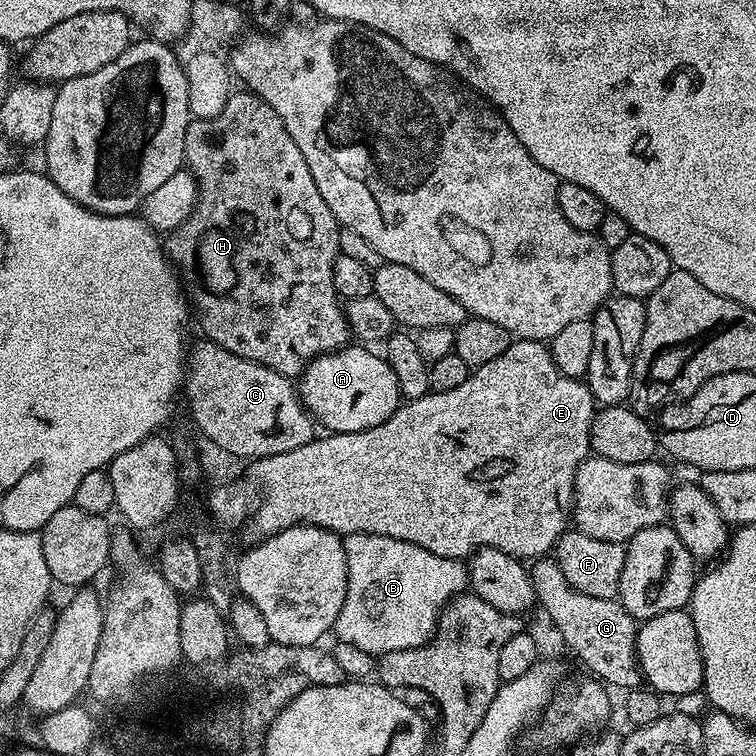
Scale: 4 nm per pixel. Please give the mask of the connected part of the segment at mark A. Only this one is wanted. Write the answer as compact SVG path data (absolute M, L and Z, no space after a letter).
M352 342L336 349L335 352L323 352L320 356L315 356L300 373L298 377L300 400L321 429L324 427L329 433L357 432L370 426L382 426L382 422L386 422L386 418L390 418L390 414L394 414L400 407L402 397L398 390L398 378L387 359L376 352L379 351Z

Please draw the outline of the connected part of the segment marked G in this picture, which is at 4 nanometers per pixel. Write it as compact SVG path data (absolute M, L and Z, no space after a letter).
M551 555L537 556L531 561L530 575L539 607L544 607L545 614L560 631L565 646L593 671L595 679L608 686L636 686L641 683L640 661L636 658L638 621L625 610L619 599L590 598L590 594L574 590Z

